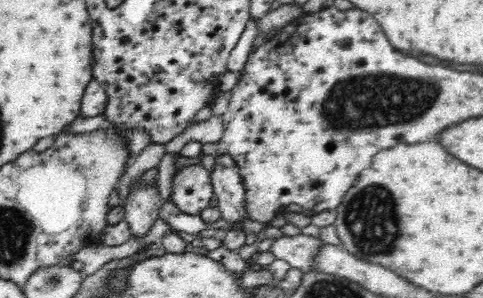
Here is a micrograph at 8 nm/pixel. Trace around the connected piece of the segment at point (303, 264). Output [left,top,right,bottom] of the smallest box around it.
[270,233,324,273]

